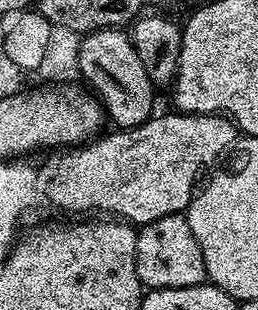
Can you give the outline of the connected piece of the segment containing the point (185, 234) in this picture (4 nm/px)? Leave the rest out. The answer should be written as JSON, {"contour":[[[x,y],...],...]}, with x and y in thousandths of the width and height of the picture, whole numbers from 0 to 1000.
{"contour":[[[655,690],[640,703],[609,703],[609,716],[550,726],[523,777],[531,897],[558,932],[713,929],[764,923],[802,903],[802,861],[787,842],[779,794],[764,794],[764,768],[748,768],[748,742],[733,742],[721,694]]]}

